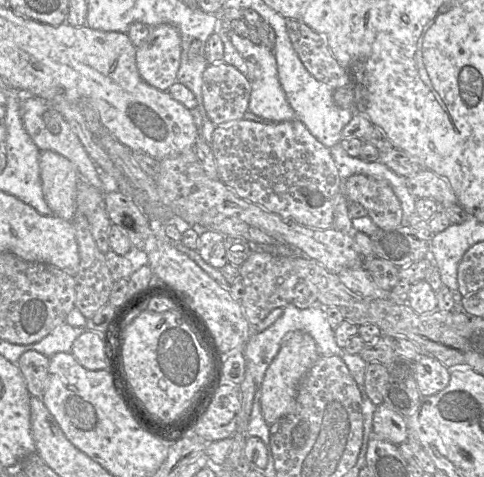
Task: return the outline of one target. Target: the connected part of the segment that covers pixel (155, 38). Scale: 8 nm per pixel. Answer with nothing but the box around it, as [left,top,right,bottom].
[136,26,181,91]

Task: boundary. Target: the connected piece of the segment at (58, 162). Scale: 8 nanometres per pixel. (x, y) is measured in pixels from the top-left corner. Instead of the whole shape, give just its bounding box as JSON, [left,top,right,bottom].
[39,151,80,222]

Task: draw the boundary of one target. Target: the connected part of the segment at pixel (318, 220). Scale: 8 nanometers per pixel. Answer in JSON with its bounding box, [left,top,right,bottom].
[211,118,344,230]

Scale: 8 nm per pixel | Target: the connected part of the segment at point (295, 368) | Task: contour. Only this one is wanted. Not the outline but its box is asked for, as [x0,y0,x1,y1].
[261,330,319,425]

